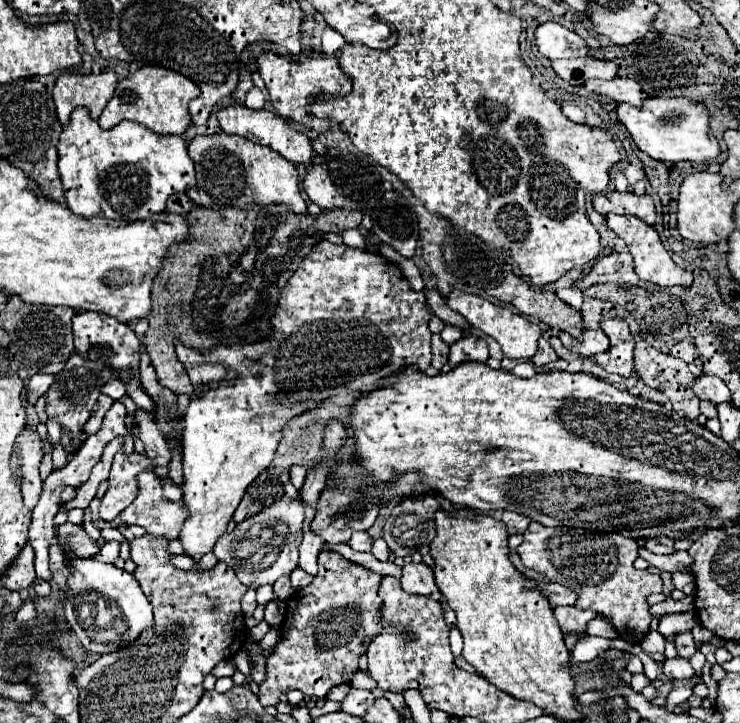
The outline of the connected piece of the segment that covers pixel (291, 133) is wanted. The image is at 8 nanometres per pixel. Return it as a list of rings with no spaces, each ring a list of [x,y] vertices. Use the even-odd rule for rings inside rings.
[[[229,106],[229,108],[221,108],[217,112],[217,120],[219,120],[219,126],[225,134],[237,134],[237,136],[243,136],[255,144],[269,146],[271,150],[279,152],[285,160],[289,160],[293,164],[309,164],[315,158],[315,150],[311,146],[311,140],[307,136],[299,134],[297,130],[293,130],[281,116],[277,116],[269,110],[249,110],[245,106]]]

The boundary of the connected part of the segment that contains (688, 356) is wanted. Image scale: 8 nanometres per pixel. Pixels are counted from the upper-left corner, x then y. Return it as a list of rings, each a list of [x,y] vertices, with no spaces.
[[[681,340],[681,342],[677,342],[673,348],[671,348],[671,354],[675,356],[675,358],[681,358],[681,360],[685,360],[687,364],[701,364],[701,360],[699,360],[699,356],[697,356],[697,350],[695,350],[695,346],[691,344],[691,342],[685,342],[685,340]]]

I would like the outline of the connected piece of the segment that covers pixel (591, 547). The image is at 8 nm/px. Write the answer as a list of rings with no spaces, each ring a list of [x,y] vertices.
[[[531,522],[523,534],[523,542],[517,546],[525,568],[531,568],[551,582],[559,582],[577,594],[575,608],[593,610],[607,618],[617,630],[619,638],[627,642],[641,642],[653,620],[649,612],[647,596],[661,592],[661,576],[653,576],[647,570],[635,570],[637,542],[617,532],[575,534],[567,528],[547,528]]]

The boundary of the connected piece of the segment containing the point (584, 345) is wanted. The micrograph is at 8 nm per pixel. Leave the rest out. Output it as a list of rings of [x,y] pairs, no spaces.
[[[585,330],[583,332],[583,340],[573,340],[569,334],[559,332],[559,340],[573,352],[581,354],[581,356],[595,356],[599,352],[607,352],[609,350],[609,338],[603,334],[603,330]]]

